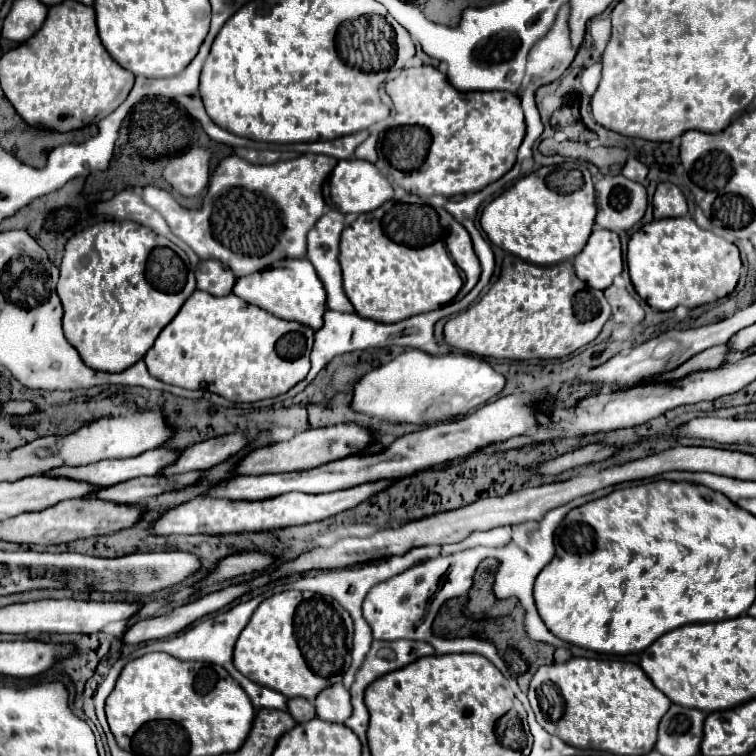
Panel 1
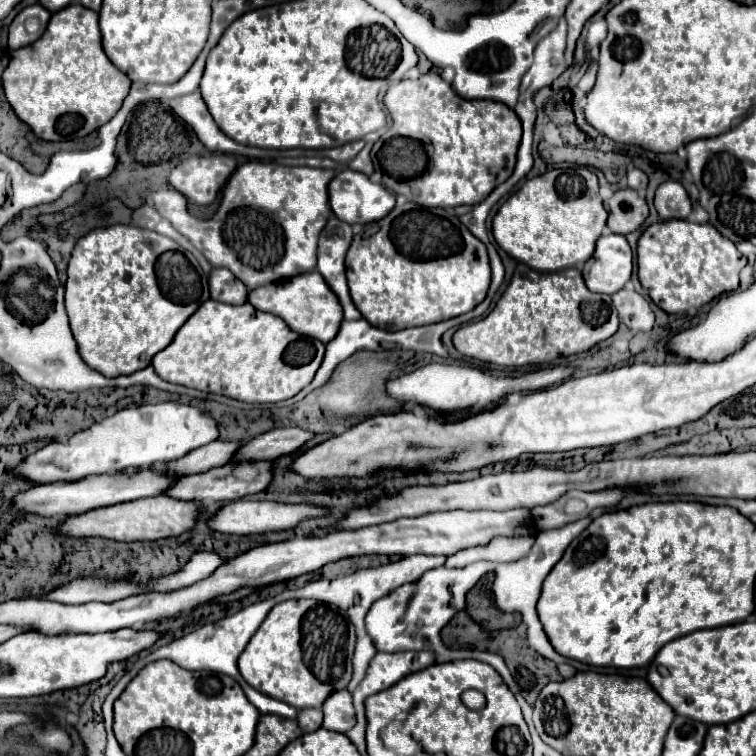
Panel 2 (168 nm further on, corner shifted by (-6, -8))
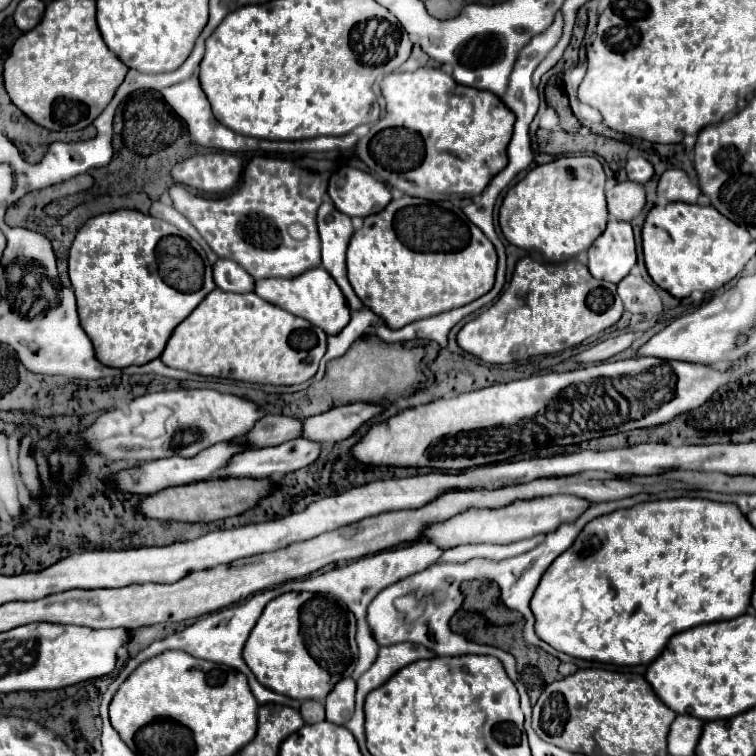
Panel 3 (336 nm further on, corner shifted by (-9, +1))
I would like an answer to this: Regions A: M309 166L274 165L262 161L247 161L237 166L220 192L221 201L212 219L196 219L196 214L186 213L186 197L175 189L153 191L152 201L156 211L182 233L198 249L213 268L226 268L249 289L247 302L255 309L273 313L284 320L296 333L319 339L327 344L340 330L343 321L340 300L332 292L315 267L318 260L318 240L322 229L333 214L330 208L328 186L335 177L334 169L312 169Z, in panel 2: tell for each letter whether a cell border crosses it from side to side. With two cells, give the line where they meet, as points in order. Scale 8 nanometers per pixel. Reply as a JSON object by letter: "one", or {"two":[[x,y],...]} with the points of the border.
{"A":{"two":[[314,270],[282,277],[249,290]]}}

